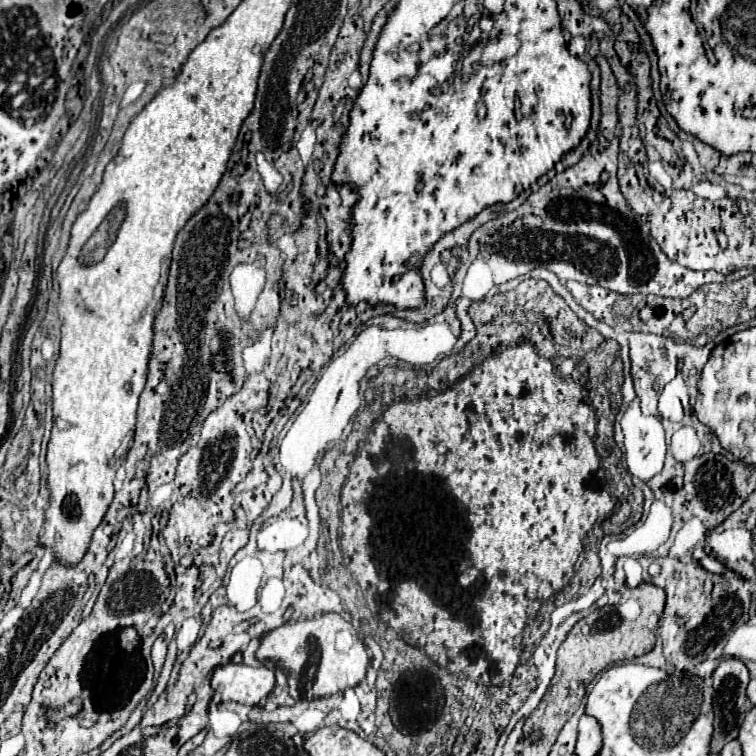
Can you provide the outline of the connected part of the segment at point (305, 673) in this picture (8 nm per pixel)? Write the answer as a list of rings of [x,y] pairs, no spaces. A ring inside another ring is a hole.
[[[328,612],[310,620],[298,620],[294,624],[284,624],[262,636],[260,648],[256,650],[258,660],[270,660],[284,668],[288,674],[290,696],[294,700],[302,698],[322,698],[356,688],[366,678],[366,668],[370,658],[364,642],[350,622],[340,614]]]

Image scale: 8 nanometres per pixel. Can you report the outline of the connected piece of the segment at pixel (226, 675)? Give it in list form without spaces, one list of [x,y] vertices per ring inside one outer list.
[[[224,664],[212,674],[212,690],[222,696],[222,700],[232,700],[248,706],[256,706],[274,688],[274,670],[246,664]]]

